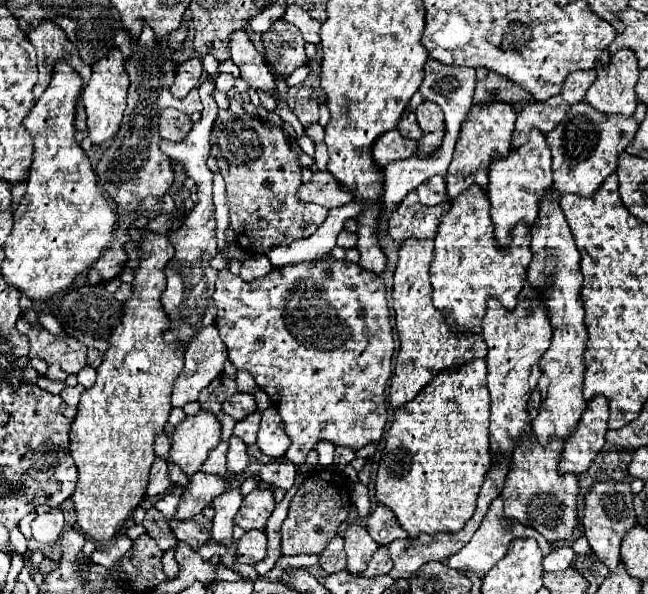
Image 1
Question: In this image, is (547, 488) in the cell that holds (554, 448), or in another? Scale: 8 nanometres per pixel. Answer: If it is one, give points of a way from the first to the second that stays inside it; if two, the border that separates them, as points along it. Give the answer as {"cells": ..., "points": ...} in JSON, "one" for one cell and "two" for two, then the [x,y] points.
{"cells":"one","points":[[547,449],[540,474]]}

